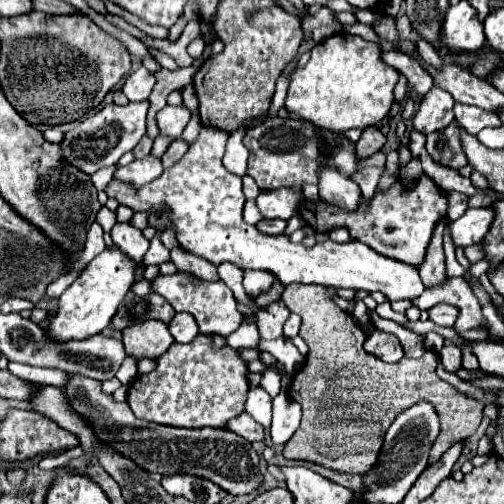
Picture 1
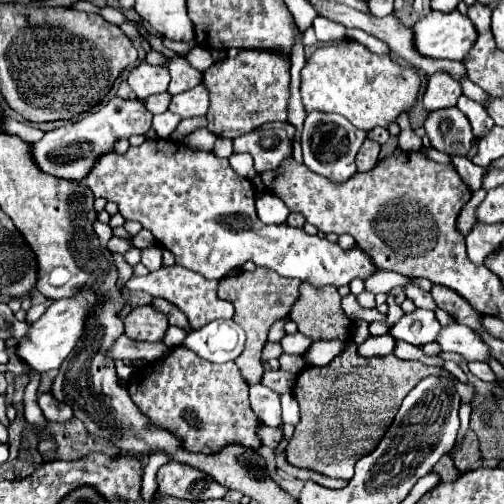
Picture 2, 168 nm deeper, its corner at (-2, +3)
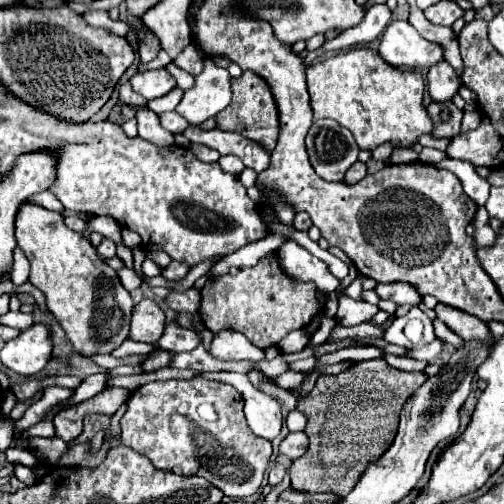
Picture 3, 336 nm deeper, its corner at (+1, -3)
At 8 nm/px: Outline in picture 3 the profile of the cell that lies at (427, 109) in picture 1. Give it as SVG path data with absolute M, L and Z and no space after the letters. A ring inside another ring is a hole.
M443 60L429 68L427 84L429 84L431 98L435 102L445 102L445 100L453 98L453 94L459 90L461 82L457 78L457 72Z

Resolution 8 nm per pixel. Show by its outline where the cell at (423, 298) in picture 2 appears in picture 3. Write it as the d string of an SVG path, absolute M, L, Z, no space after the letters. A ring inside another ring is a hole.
M389 282L389 284L377 284L375 292L381 300L391 300L395 304L411 304L417 306L421 302L421 296L417 290L407 282Z

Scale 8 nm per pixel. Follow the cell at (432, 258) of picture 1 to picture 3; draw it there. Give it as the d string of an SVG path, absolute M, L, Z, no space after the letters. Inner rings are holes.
M437 304L435 312L437 312L437 318L441 318L465 342L469 342L469 340L481 340L481 342L491 340L491 332L489 332L487 324L477 320L477 316L455 310L447 304Z

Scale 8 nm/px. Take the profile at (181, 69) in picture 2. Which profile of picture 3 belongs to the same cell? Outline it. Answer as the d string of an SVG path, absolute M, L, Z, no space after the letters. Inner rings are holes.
M175 88L175 90L169 92L167 96L161 96L161 98L157 98L157 100L147 102L147 106L149 106L149 110L153 110L155 114L163 114L163 112L175 110L175 106L181 102L181 96L183 96L181 88Z

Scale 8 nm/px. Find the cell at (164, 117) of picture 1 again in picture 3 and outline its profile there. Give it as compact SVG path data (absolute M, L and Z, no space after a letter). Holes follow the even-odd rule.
M205 60L205 70L195 80L197 80L195 86L183 94L183 100L175 108L193 126L205 122L207 118L217 116L221 110L225 110L231 104L231 76L225 68L217 68L211 60Z

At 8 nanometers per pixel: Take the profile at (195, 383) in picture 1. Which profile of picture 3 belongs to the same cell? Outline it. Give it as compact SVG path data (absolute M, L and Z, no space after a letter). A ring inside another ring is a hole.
M191 378L191 380L167 380L167 382L149 382L133 392L129 398L127 412L121 418L121 440L129 444L139 454L147 456L155 468L181 474L181 476L203 476L213 486L217 486L225 496L245 498L253 496L263 482L263 474L271 458L271 442L255 436L243 416L243 398L241 394L221 382Z

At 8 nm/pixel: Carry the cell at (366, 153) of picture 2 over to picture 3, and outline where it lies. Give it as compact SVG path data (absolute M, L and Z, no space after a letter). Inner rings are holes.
M357 162L357 164L353 164L353 166L347 170L343 182L345 182L345 184L357 184L365 174L367 174L367 166L365 166L363 162Z

